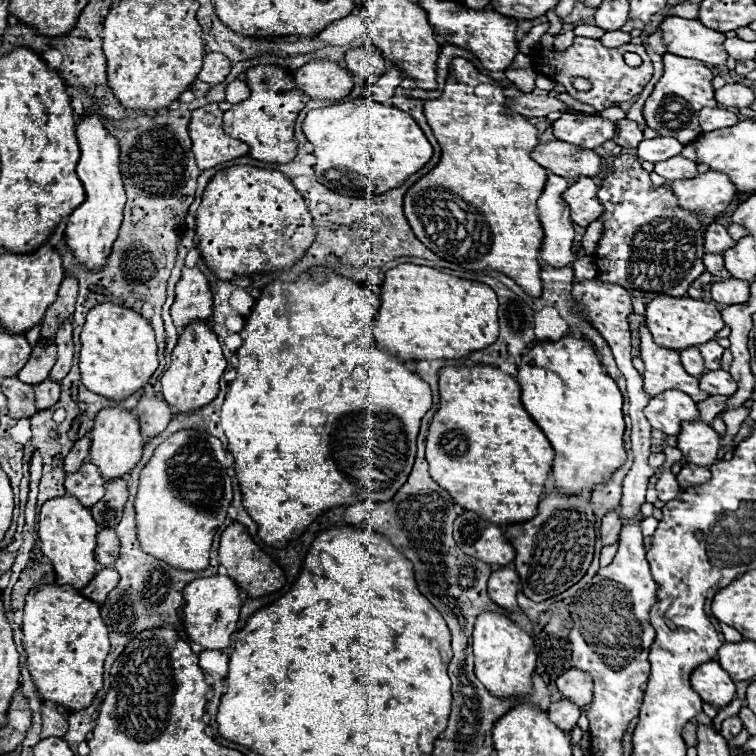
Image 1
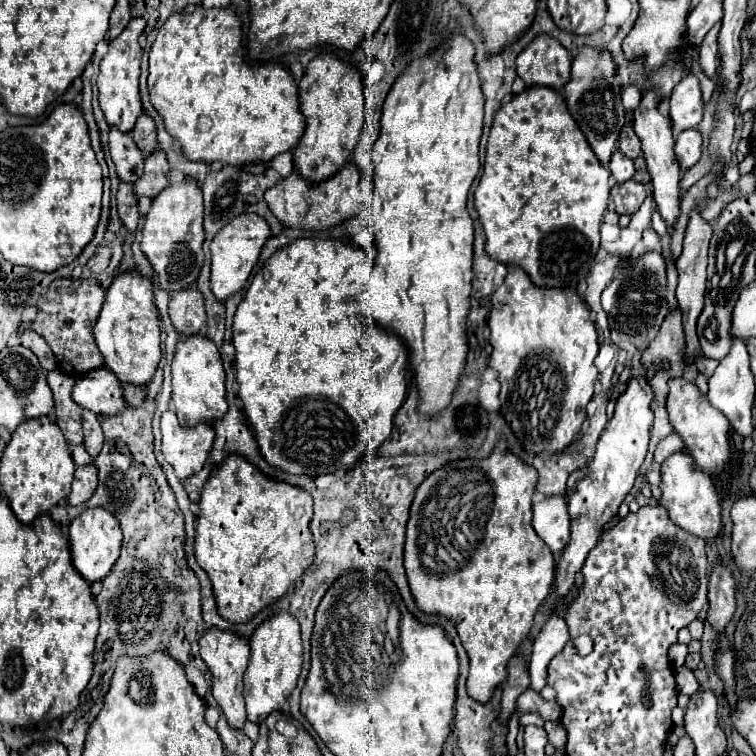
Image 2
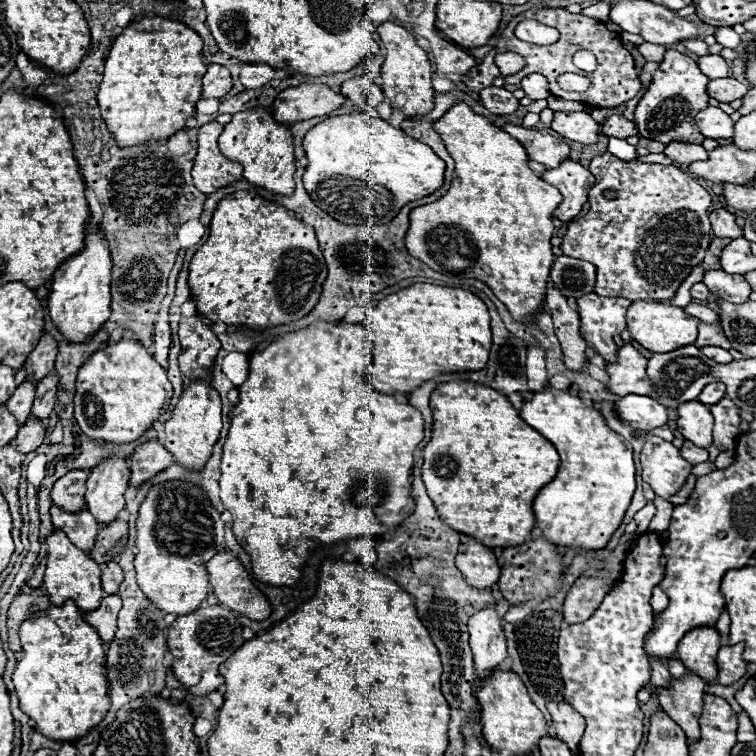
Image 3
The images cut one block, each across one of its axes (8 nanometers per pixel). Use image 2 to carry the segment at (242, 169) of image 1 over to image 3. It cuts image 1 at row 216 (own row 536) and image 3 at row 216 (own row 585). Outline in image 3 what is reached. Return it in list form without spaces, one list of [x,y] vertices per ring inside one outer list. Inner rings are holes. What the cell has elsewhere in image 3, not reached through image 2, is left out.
[[[238,190],[218,202],[210,236],[190,262],[188,284],[196,308],[212,322],[268,328],[306,316],[318,302],[326,280],[316,232],[276,202]]]

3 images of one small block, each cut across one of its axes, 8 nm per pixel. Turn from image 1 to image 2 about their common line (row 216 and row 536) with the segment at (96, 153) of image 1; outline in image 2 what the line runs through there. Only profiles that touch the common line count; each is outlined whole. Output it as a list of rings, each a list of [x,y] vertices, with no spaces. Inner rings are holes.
[[[86,508],[78,518],[72,520],[68,542],[72,548],[72,564],[76,572],[84,580],[88,580],[88,584],[92,584],[96,580],[102,580],[110,572],[114,562],[118,560],[120,544],[122,544],[122,530],[120,530],[118,520],[104,508]]]

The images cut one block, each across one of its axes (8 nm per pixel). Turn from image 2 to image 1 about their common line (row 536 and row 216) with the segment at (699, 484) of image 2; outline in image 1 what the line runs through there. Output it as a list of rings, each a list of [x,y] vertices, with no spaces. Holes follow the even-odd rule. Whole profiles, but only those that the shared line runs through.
[[[708,170],[696,178],[672,182],[672,190],[682,208],[702,210],[702,224],[710,224],[720,212],[724,212],[736,192],[732,180],[718,170]]]

